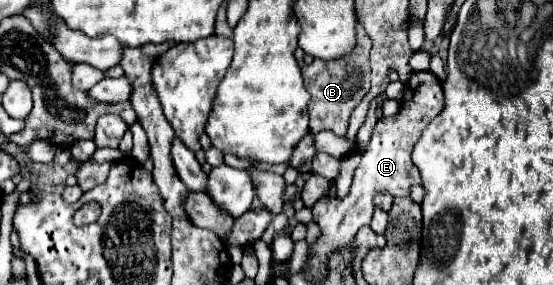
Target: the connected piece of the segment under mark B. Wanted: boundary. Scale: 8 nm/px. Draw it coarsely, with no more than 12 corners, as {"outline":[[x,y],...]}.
{"outline":[[371,41],[301,69],[311,133],[345,135],[369,91]]}

